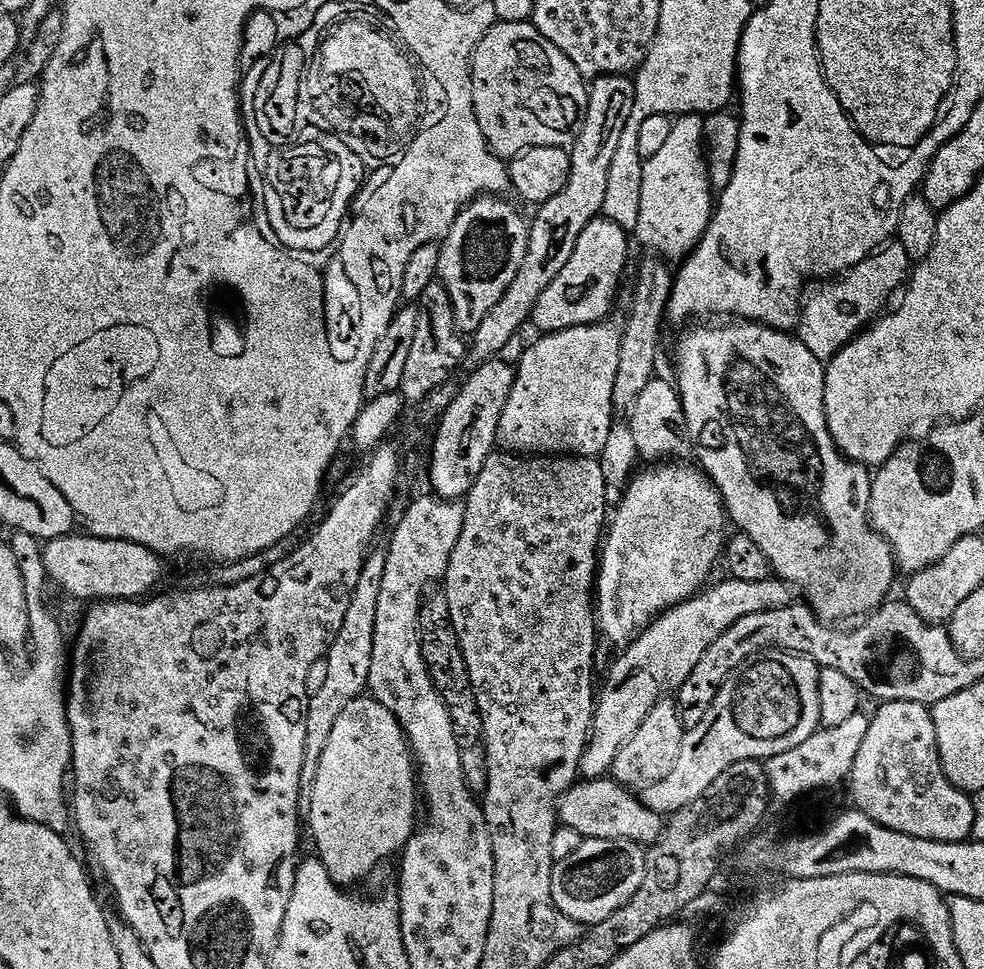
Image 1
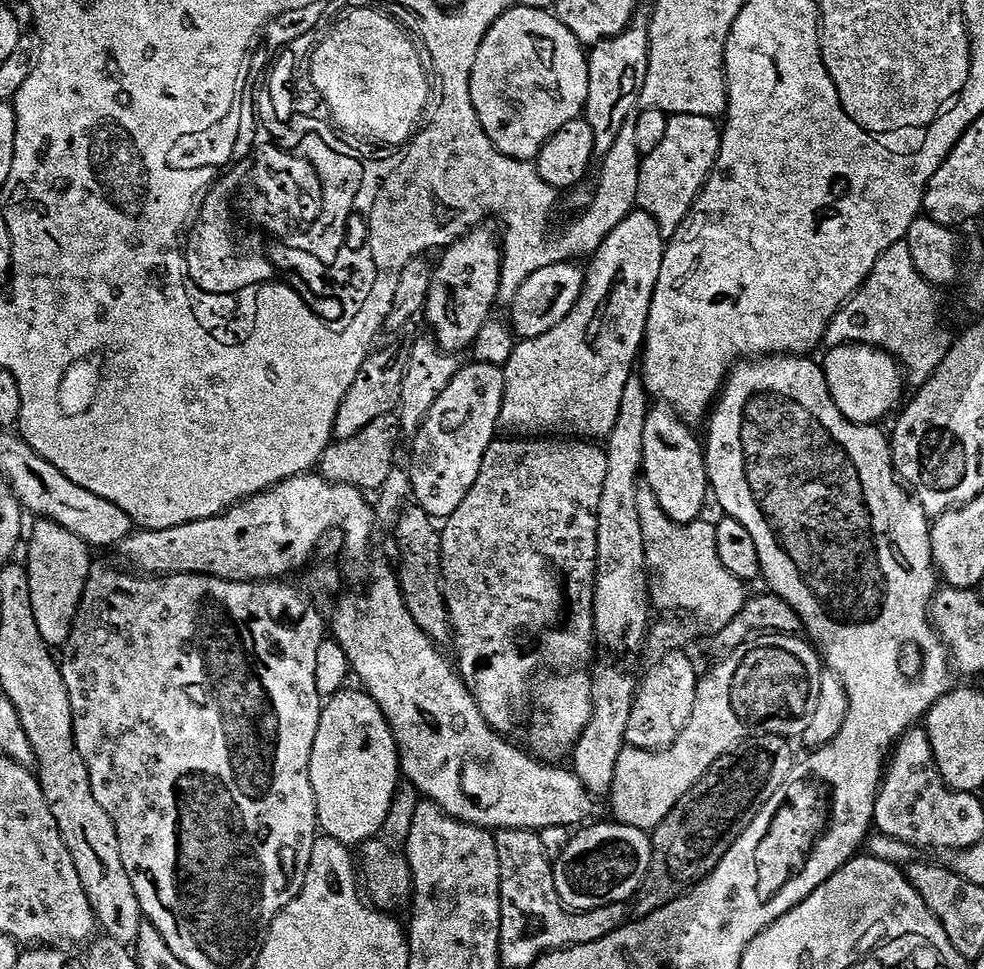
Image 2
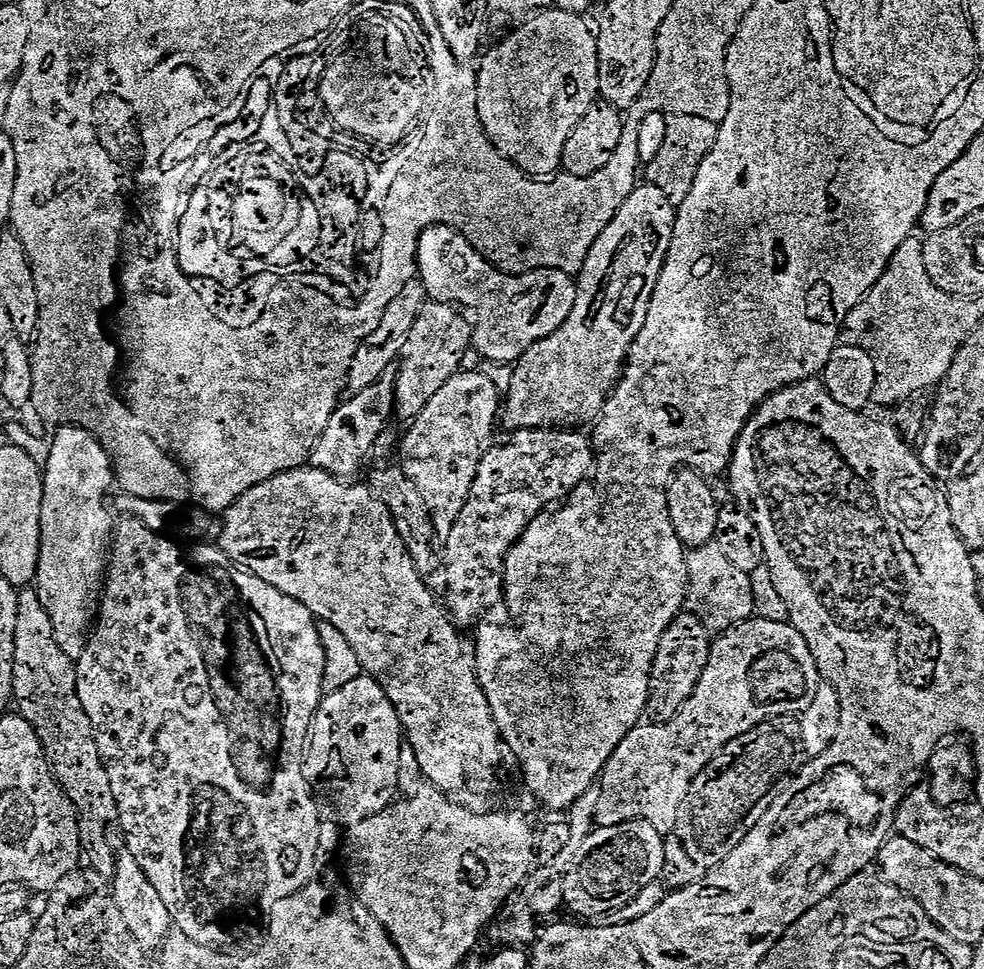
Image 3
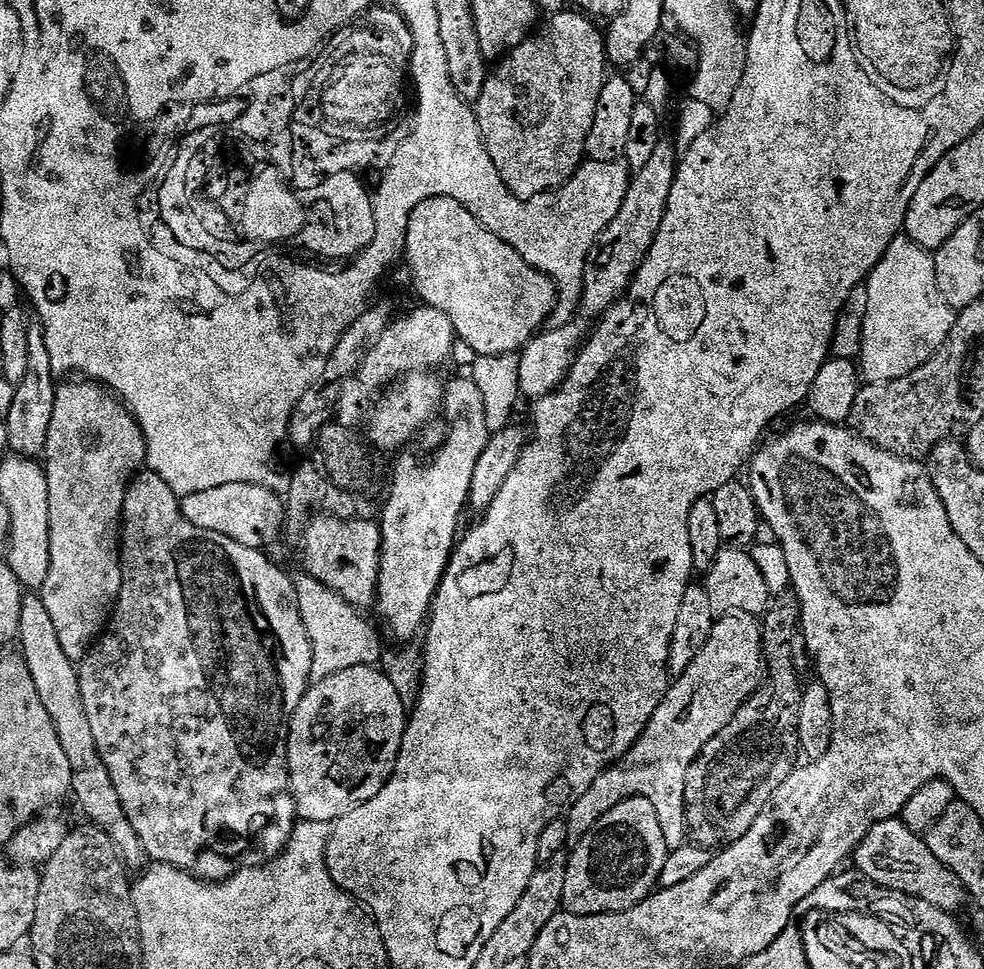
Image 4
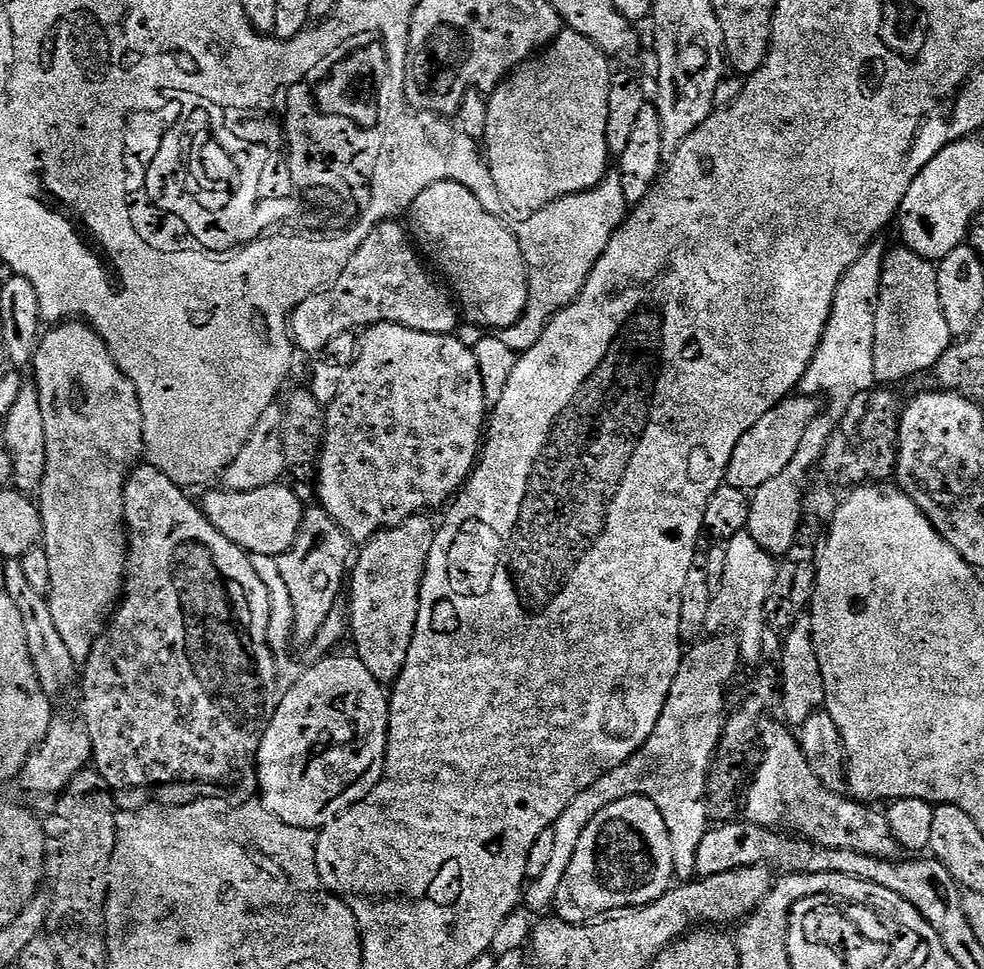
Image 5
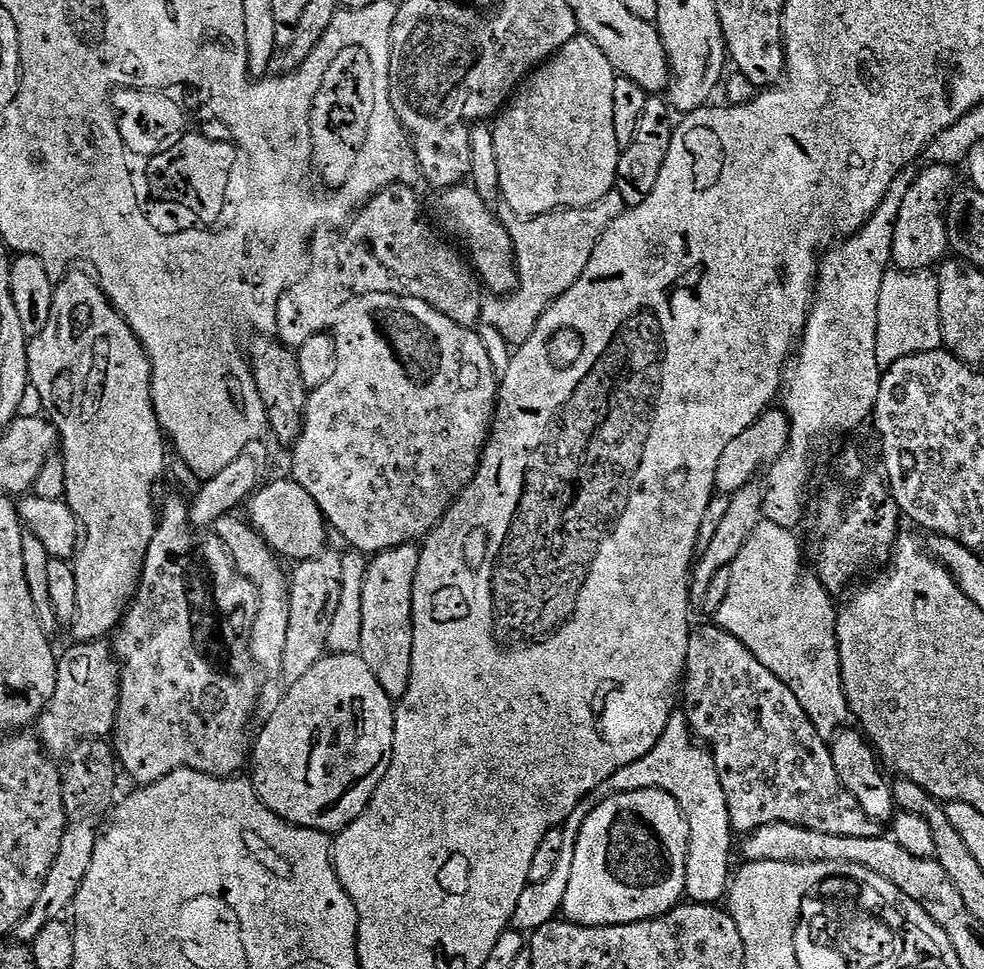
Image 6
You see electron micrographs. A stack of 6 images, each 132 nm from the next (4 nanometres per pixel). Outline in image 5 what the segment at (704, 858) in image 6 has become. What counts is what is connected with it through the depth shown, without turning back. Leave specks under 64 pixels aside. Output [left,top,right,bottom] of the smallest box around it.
[546,634,740,880]

